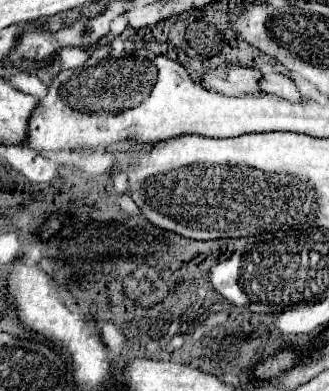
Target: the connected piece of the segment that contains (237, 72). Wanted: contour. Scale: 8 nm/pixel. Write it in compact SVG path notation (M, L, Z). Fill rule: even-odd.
M225 63L225 65L205 69L199 83L205 89L221 91L225 95L243 95L243 93L259 93L259 87L257 87L259 77L261 77L261 71L253 67Z

